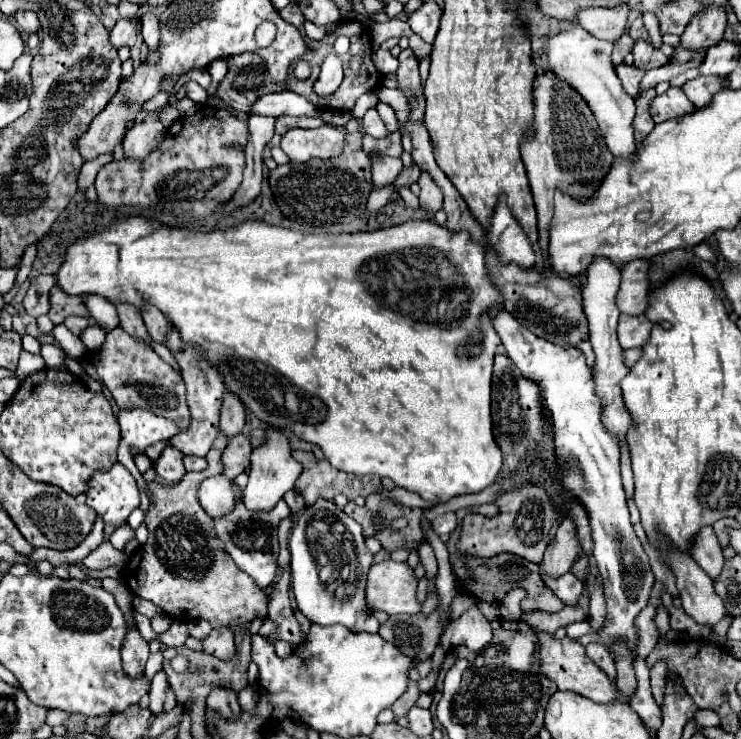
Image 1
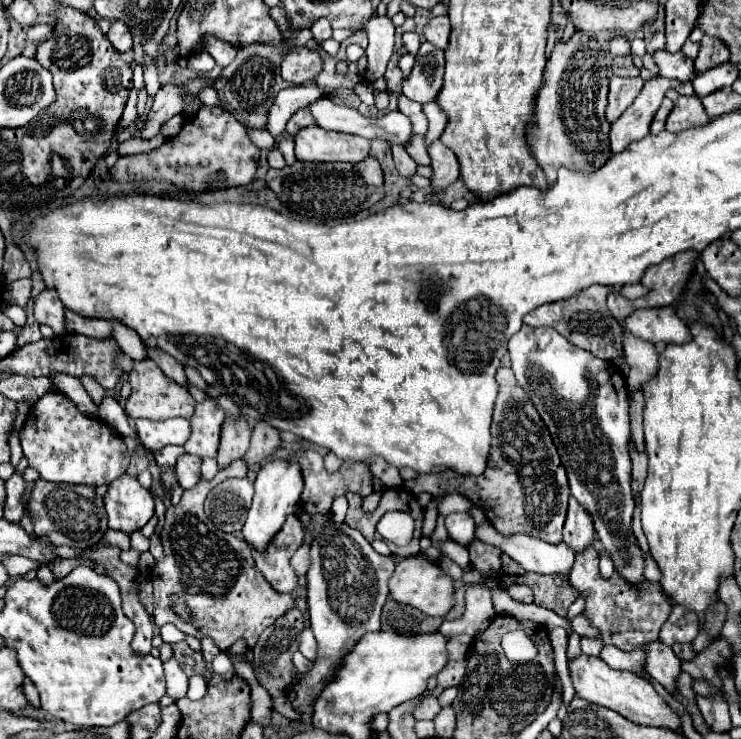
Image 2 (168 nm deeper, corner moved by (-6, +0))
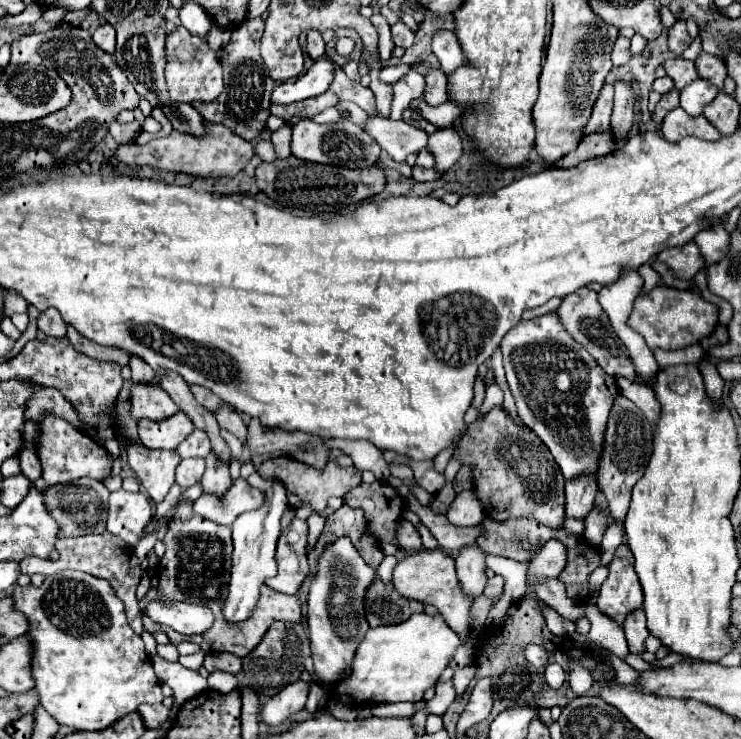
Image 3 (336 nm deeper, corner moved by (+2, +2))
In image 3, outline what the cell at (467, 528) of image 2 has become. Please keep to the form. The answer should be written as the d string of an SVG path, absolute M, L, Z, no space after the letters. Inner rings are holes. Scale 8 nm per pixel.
M463 489L455 495L453 503L449 505L447 519L453 525L463 525L463 527L473 527L479 525L485 519L485 507L475 499L475 489Z

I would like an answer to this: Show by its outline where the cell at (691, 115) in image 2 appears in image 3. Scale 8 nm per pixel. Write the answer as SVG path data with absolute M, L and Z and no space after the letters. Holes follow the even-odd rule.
M681 107L671 111L663 121L663 137L671 143L677 143L679 139L693 135L707 141L719 141L721 133L701 115L701 117L689 117Z

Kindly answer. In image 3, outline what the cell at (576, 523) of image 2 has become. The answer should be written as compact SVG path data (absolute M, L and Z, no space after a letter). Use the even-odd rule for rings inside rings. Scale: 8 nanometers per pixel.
M583 475L583 479L567 479L565 497L567 497L567 517L583 519L595 505L597 481L591 475Z

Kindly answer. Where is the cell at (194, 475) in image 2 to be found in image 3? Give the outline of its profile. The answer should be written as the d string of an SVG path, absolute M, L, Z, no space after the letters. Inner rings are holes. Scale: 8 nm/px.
M183 459L177 467L177 483L185 489L191 487L195 483L199 483L199 479L203 477L205 471L205 459Z

